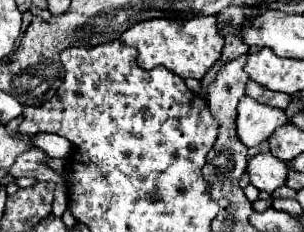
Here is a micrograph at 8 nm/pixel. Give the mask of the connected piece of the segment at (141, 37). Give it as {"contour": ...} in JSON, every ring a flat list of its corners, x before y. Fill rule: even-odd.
{"contour":[[198,16,198,18,186,20,186,22,154,18,154,20,140,22,140,24,132,26,130,30,126,30,120,36,120,42,126,46,134,46,140,52,140,68,144,68,144,70,164,66,184,80,186,78,202,80,202,76,222,56,224,34,216,28,214,16]]}

